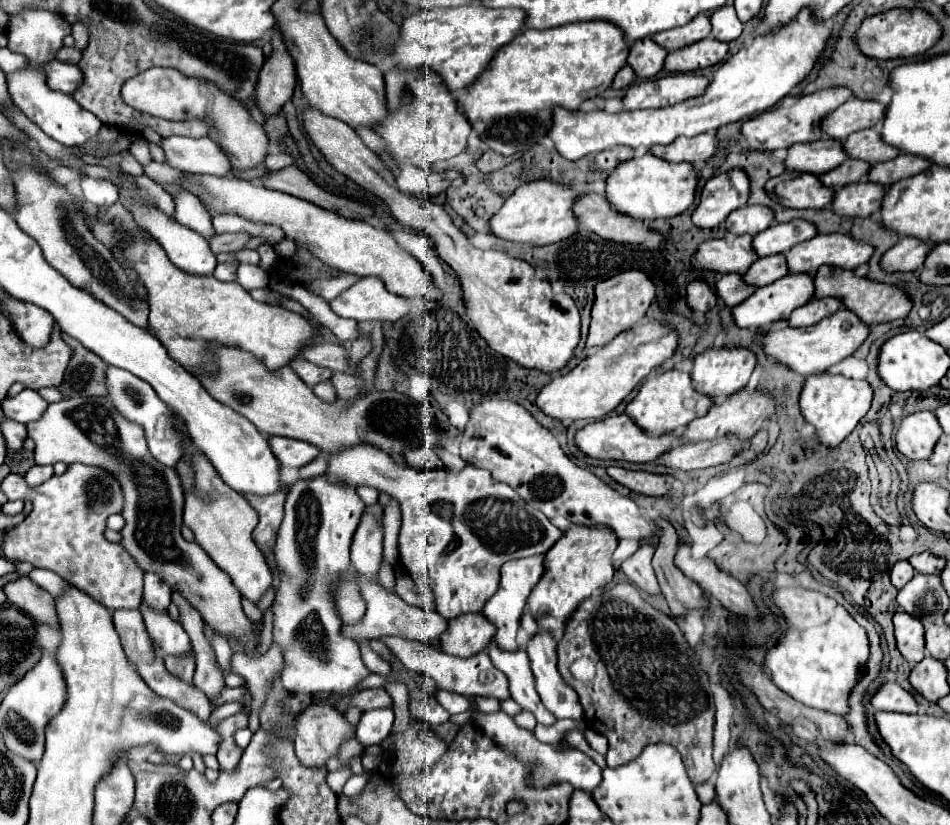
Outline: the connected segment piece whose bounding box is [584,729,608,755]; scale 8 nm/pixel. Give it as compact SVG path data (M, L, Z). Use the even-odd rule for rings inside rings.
M586 729L584 737L586 737L588 745L590 745L594 751L598 751L600 755L606 755L606 751L608 751L608 743L606 743L606 739L604 739L600 733L594 733L592 729Z

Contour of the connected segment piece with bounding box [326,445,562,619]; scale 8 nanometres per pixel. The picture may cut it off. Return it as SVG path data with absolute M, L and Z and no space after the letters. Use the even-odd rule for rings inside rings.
M356 445L356 449L340 449L340 453L330 455L326 477L328 481L350 487L378 487L400 501L400 561L434 591L438 613L446 619L462 613L480 613L486 601L496 593L500 567L506 561L546 553L562 537L562 531L554 527L544 513L532 511L512 487L494 481L488 471L474 465L464 465L458 473L418 469L396 465L390 455L376 449L376 445ZM450 541L452 557L442 557ZM480 561L490 563L490 571L478 573L474 563Z

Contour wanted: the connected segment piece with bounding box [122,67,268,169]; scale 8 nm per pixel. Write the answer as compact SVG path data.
M152 67L124 83L122 99L142 113L168 121L204 119L210 127L212 141L216 141L218 145L222 143L222 149L228 153L236 169L256 167L268 155L268 137L262 129L262 123L256 121L240 101L216 87L212 81L182 75L172 67Z

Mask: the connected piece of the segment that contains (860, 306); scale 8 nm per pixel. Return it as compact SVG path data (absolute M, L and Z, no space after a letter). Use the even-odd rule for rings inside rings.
M824 265L816 273L812 273L812 281L814 281L814 297L816 299L822 299L822 297L842 299L844 307L850 309L852 313L856 313L860 317L860 321L864 321L866 325L902 319L912 309L912 303L902 289L898 289L894 285L886 285L886 283L880 285L878 281L870 281L866 277L856 277L852 271L832 269L832 267Z

